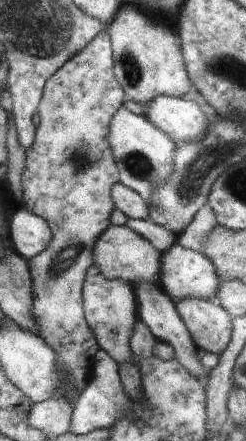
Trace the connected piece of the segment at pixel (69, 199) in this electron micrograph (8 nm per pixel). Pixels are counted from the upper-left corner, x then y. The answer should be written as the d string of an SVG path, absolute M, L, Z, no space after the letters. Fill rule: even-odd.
M107 31L99 33L94 41L81 52L75 53L62 67L59 73L55 73L55 77L51 77L47 93L42 94L43 105L39 105L41 123L37 128L37 139L33 149L26 153L23 197L24 208L47 221L52 233L47 249L29 261L34 288L33 333L42 337L56 355L55 367L60 376L60 386L56 391L57 395L50 397L63 398L73 409L94 375L95 355L100 348L86 320L82 289L85 287L86 273L93 264L94 241L109 227L110 215L115 209L113 188L121 181L121 170L111 153L109 123L118 114L117 109L123 106L125 93L118 79L115 79L113 43Z

